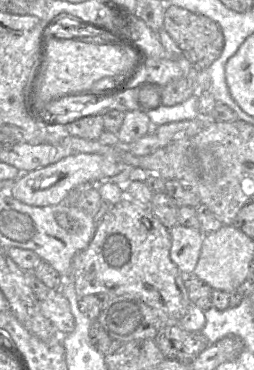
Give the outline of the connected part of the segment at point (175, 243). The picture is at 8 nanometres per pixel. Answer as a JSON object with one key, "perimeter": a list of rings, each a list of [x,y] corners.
{"perimeter":[[[176,224],[169,229],[170,258],[183,275],[193,274],[197,265],[205,233],[201,229]]]}

